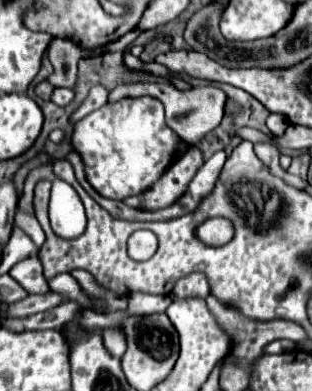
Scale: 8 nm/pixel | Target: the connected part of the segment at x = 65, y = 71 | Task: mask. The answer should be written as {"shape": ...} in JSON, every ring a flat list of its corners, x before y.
{"shape":[[51,39,47,55,55,67,55,73,49,75,49,83,53,87,73,87,77,81,79,47,69,39]]}

